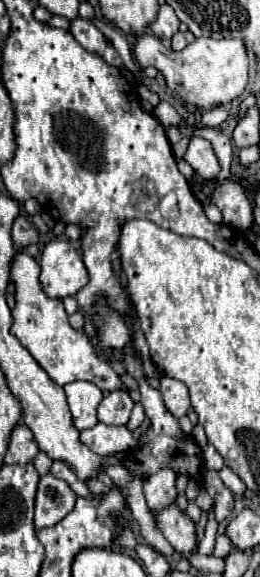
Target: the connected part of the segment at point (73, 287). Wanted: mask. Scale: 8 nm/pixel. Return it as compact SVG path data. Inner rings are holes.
M55 239L41 253L41 285L53 299L77 295L89 283L83 255L69 239Z

